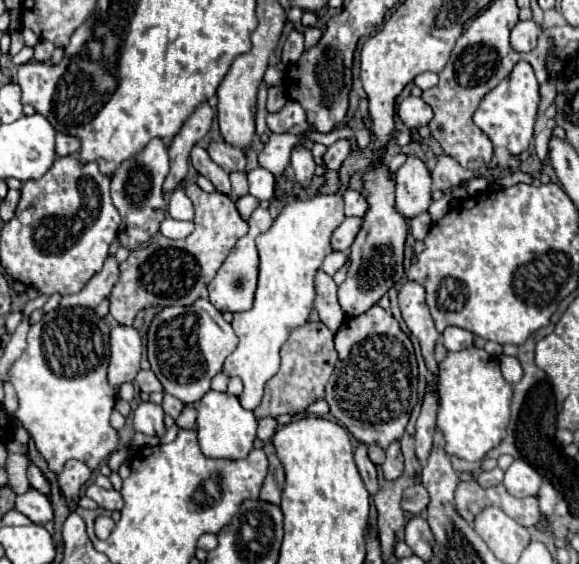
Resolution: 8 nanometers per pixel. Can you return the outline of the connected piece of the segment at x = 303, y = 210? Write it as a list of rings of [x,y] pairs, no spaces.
[[[318,195],[306,201],[294,201],[274,219],[272,227],[256,237],[260,253],[258,289],[254,305],[248,311],[234,313],[232,327],[238,335],[238,347],[228,355],[224,373],[240,377],[244,391],[238,397],[244,409],[256,409],[262,399],[264,383],[280,369],[280,347],[292,329],[304,325],[314,301],[314,275],[330,249],[330,235],[344,221],[344,201],[340,195]]]

